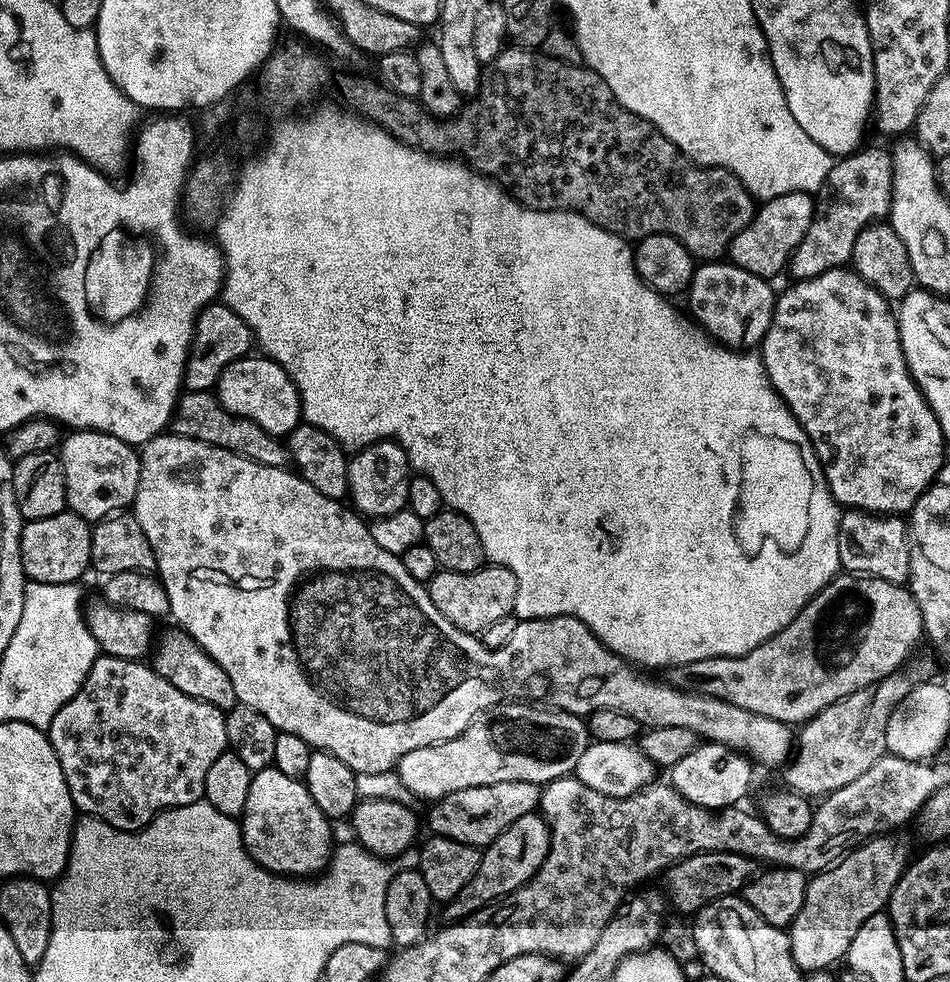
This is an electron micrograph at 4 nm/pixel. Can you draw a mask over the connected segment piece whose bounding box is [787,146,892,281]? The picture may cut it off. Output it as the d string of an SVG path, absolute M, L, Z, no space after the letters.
M861 147L852 153L837 159L832 165L828 180L818 193L816 200L816 217L810 222L810 230L806 230L806 238L798 242L794 254L788 259L787 271L792 272L791 279L809 280L831 268L845 267L852 259L854 242L865 224L883 221L892 210L892 154L887 147Z

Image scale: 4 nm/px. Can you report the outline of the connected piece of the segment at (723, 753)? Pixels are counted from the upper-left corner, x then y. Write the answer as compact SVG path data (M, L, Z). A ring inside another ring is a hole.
M715 742L697 743L694 750L690 750L690 754L686 754L686 758L682 758L682 762L678 762L670 769L670 783L672 789L676 791L682 798L686 798L686 802L690 802L699 808L731 808L741 803L740 799L748 792L748 787L752 784L752 768L753 761L749 760L742 752L736 751L735 748L728 748L725 744Z

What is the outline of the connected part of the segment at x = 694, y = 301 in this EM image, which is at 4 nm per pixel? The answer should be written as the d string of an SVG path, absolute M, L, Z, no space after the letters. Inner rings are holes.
M704 262L697 267L686 293L687 311L713 340L733 350L759 345L772 324L772 312L776 309L777 293L772 292L768 284L771 283L765 277L750 274L737 264Z

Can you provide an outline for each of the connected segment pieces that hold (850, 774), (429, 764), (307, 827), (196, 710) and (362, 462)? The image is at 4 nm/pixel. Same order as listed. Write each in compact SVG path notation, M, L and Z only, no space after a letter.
M847 696L810 718L799 729L794 744L794 755L783 769L784 780L789 789L809 798L823 798L829 792L838 790L861 774L866 774L874 762L878 762L888 752L886 746L886 722L872 722L874 718L874 698Z
M501 702L477 716L470 726L466 726L466 730L462 730L462 734L443 740L440 744L410 750L410 754L401 756L394 771L399 774L401 782L413 797L421 796L427 802L440 800L446 794L454 794L454 790L486 786L490 782L534 782L543 786L559 776L575 773L578 758L582 758L582 750L586 750L589 742L585 717L576 716L572 712L561 712L559 708L537 706L532 702Z
M274 766L253 772L250 794L246 794L242 835L244 849L257 864L277 874L303 877L329 859L333 847L331 827L328 817L314 806L314 798L310 798L303 780L290 778Z
M97 655L94 666L90 666L90 674L86 674L84 685L78 690L78 694L74 694L74 698L70 698L70 702L66 702L66 706L62 706L58 714L54 714L54 722L46 729L48 741L54 746L54 754L58 754L62 774L66 774L66 786L72 795L72 803L81 813L109 824L112 828L119 828L121 832L139 832L161 812L197 803L204 795L206 774L214 758L218 758L218 754L222 754L228 748L226 722L221 709L210 706L198 698L190 698L190 694L182 694L178 686L166 682L166 678L162 678L155 668L147 663L144 663L145 665L140 663L144 662L136 658Z
M391 440L369 444L368 447L359 449L349 459L347 499L361 517L389 516L400 512L407 505L409 479L408 456L402 451L399 444Z

